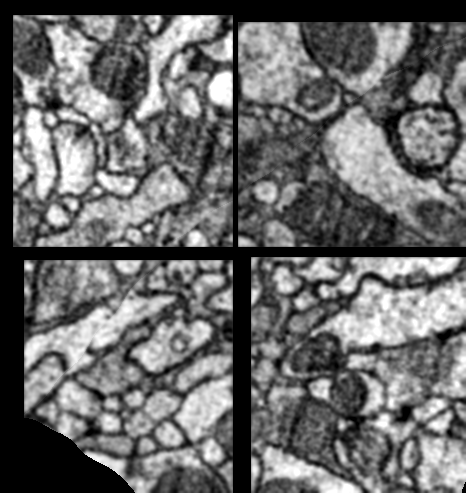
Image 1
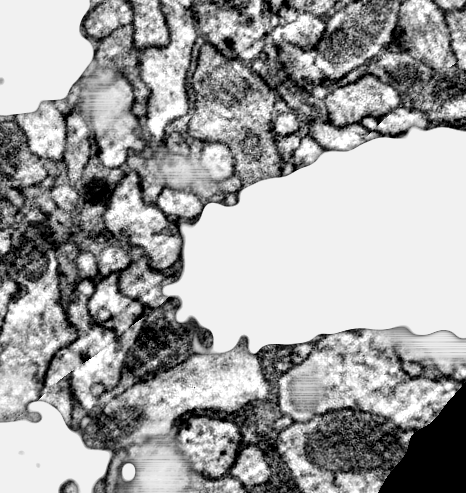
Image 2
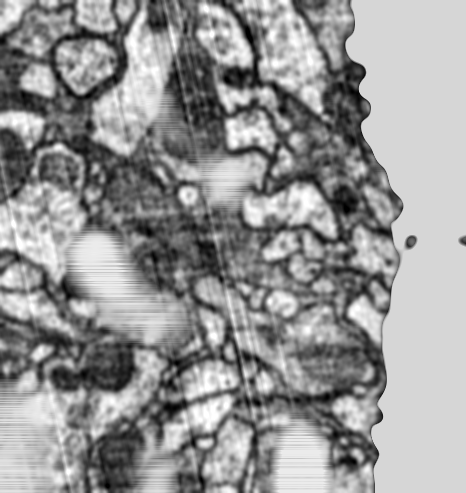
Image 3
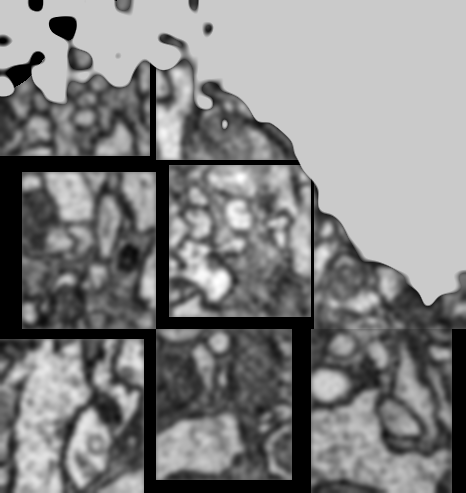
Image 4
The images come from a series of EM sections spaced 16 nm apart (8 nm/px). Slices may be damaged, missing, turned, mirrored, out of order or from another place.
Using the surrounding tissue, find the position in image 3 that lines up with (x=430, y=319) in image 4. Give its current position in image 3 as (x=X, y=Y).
(x=94, y=366)

